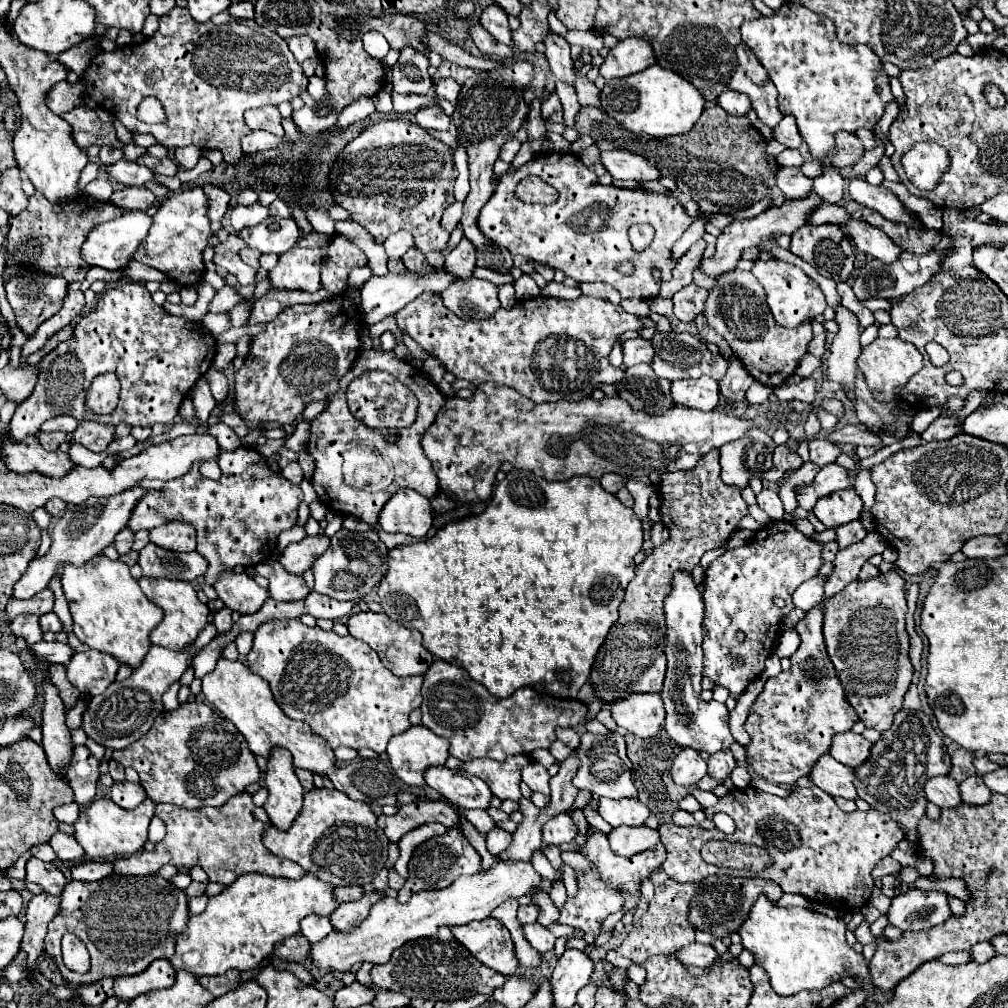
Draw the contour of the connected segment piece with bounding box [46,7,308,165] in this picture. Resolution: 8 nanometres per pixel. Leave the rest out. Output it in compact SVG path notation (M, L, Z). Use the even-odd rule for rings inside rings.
M174 7L168 15L160 17L160 29L148 41L118 47L110 53L100 51L90 61L84 79L80 79L76 85L68 85L66 81L56 83L50 89L46 101L56 115L62 115L82 105L82 93L88 93L98 103L98 107L106 109L130 131L136 129L140 133L150 133L160 145L168 149L186 145L196 145L200 149L218 149L222 151L226 163L236 165L244 157L248 157L240 145L242 137L250 135L250 129L242 117L244 111L252 107L280 105L282 101L292 101L306 87L308 77L304 75L300 63L294 59L286 41L270 29L256 25L254 19L238 19L224 11L206 23L198 23L190 17L190 11L186 7ZM148 95L154 95L164 105L166 123L156 123L152 127L136 119L136 107Z

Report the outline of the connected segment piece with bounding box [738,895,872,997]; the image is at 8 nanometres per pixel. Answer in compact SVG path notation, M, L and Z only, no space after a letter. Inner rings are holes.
M764 895L754 903L748 921L740 927L744 949L748 949L760 967L770 975L770 983L778 995L790 997L804 989L824 989L830 983L850 975L862 983L872 983L864 955L858 955L846 943L846 923L830 919L804 907L778 907Z

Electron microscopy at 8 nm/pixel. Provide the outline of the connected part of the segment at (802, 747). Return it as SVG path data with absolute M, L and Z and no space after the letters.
M816 605L796 623L794 629L800 635L800 647L790 657L790 669L766 681L744 723L744 729L750 735L746 761L770 783L794 785L800 777L810 773L820 755L828 753L832 737L840 731L850 731L858 721L858 715L846 701L844 689L828 659L822 621L824 609L822 605Z

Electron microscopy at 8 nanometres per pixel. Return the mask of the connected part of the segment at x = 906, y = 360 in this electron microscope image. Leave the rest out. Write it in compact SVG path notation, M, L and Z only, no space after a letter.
M878 337L870 345L862 347L856 367L866 377L868 387L878 391L878 399L890 401L890 399L894 399L894 389L904 387L908 383L908 379L922 369L922 355L916 351L916 347L912 347L910 343L904 343L900 337L896 337L896 339Z

